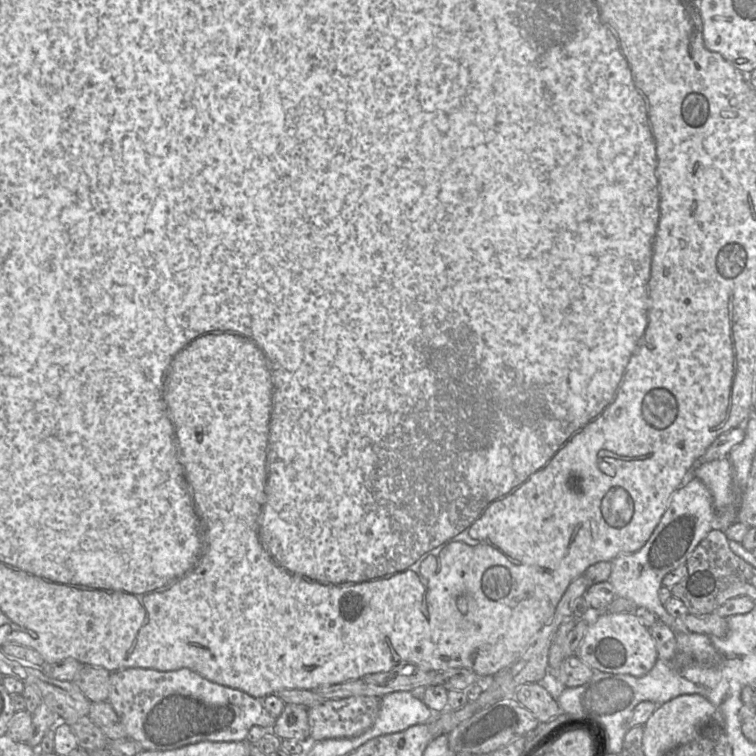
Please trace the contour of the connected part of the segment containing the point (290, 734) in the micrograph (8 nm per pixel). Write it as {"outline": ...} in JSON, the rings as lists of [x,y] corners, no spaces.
{"outline":[[[285,704],[283,711],[276,718],[271,730],[281,740],[309,741],[308,708],[300,704]]]}

